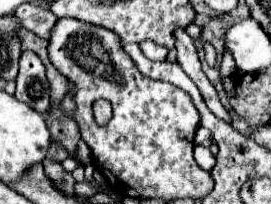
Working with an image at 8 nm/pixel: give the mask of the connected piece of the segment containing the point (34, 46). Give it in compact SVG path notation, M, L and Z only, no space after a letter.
M20 30L20 38L22 38L22 42L24 42L24 50L32 50L32 52L36 52L36 54L42 58L44 66L50 64L50 62L48 62L48 50L46 50L48 40L34 38L34 34L28 34L26 30Z

